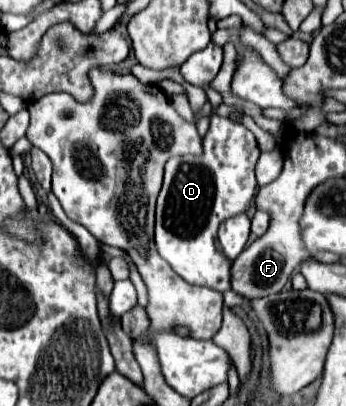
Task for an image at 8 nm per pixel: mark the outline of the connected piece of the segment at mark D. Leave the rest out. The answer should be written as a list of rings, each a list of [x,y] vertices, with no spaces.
[[[211,116],[211,128],[203,138],[201,156],[175,156],[165,164],[165,180],[161,194],[157,198],[157,220],[155,220],[155,246],[163,260],[189,284],[207,286],[217,292],[229,288],[229,268],[231,262],[217,250],[217,228],[227,218],[247,212],[255,198],[255,162],[259,158],[257,140],[251,130],[229,118]]]

